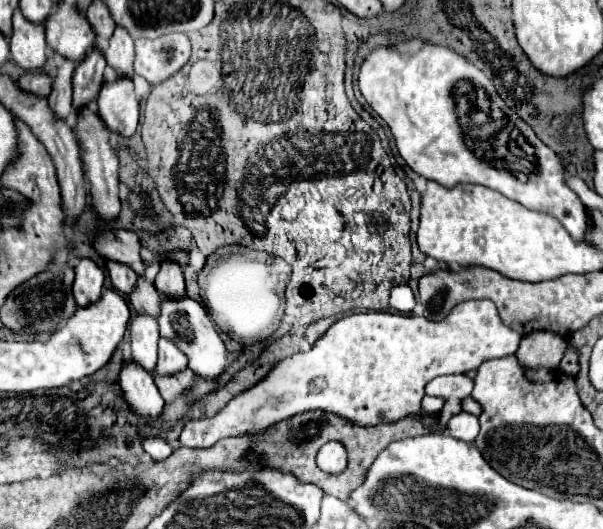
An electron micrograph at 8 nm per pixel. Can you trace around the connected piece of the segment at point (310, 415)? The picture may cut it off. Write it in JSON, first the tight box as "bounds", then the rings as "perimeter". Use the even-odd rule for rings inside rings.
{"bounds":[252,412,428,500],"perimeter":[[[304,412],[298,414],[296,418],[288,418],[276,426],[272,426],[260,440],[254,442],[252,446],[252,454],[258,454],[258,460],[268,458],[268,462],[272,466],[280,466],[284,470],[290,470],[292,474],[296,474],[302,482],[312,482],[316,486],[320,486],[326,494],[336,496],[340,500],[346,500],[348,494],[352,490],[356,490],[356,486],[360,486],[364,482],[364,470],[370,468],[370,464],[376,460],[376,456],[392,442],[392,440],[400,440],[400,438],[408,438],[408,436],[418,436],[418,434],[428,434],[428,430],[424,430],[424,426],[416,420],[416,418],[404,418],[400,422],[394,424],[382,424],[382,426],[374,426],[374,428],[358,428],[352,426],[350,422],[346,422],[344,418],[336,418],[336,414],[328,414],[328,412]],[[336,440],[346,448],[348,454],[348,466],[342,474],[324,474],[318,466],[316,466],[316,454],[318,450],[330,442]]]}

